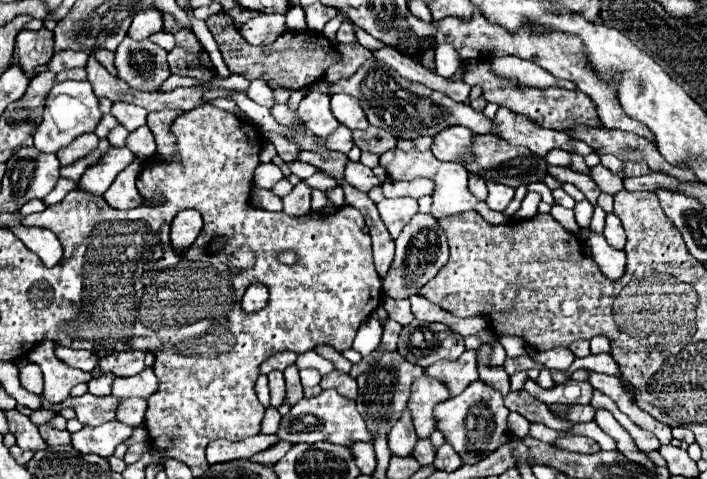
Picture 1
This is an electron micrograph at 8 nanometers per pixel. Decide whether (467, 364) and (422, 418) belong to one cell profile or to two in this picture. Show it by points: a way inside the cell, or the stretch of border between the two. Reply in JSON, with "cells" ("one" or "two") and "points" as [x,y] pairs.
{"cells":"two","points":[[424,375],[428,376],[430,379],[438,380],[438,383],[445,384],[445,386],[449,389],[450,397]]}

